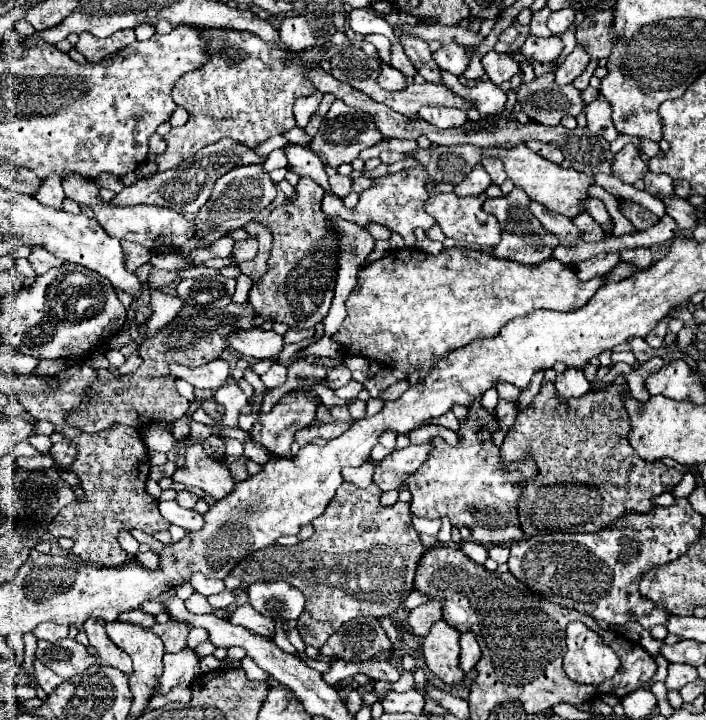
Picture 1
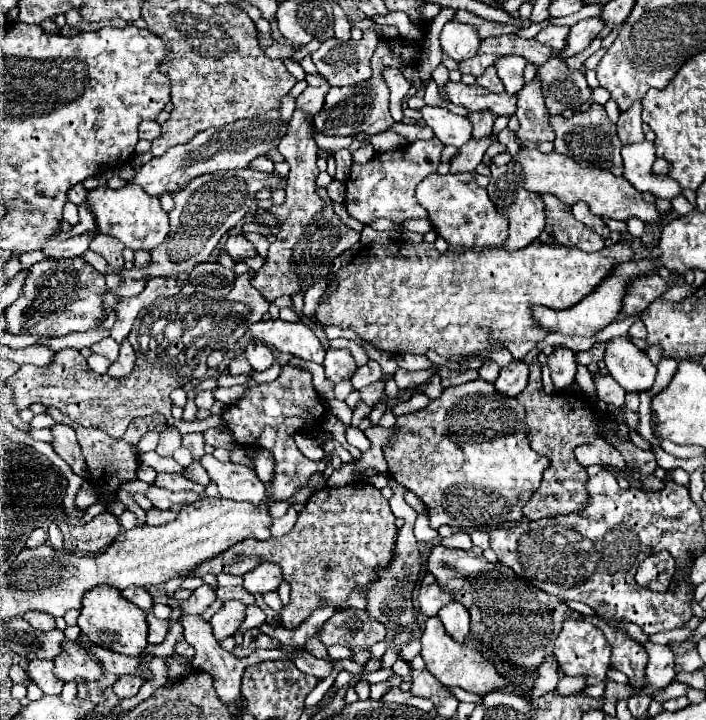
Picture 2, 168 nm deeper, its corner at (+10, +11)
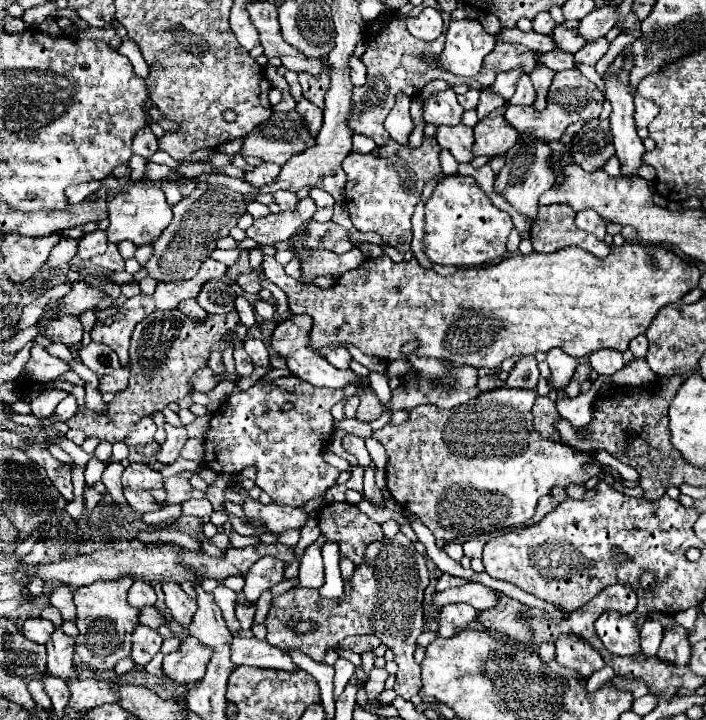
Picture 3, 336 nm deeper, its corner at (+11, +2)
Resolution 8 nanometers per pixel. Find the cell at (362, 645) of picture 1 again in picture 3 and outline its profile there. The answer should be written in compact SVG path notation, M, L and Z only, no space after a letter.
M369 634L369 636L349 636L339 644L339 648L363 654L363 652L375 650L379 644L381 644L381 640L377 636L373 636L373 634Z

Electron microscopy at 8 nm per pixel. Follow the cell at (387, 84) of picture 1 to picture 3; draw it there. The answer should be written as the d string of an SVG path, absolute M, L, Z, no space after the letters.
M401 92L397 96L397 104L391 108L391 112L385 120L385 128L387 128L389 136L399 144L407 144L409 134L413 130L413 122L409 116L409 104L411 104L411 98Z

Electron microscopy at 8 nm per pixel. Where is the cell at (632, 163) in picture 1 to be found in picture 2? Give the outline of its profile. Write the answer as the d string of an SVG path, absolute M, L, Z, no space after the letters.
M638 101L638 105L632 105L626 113L622 113L618 123L616 123L618 125L618 137L624 145L644 141L640 111L642 111L642 107L640 107L640 101Z

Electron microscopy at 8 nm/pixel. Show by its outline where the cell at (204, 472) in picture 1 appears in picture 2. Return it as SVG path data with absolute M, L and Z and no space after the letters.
M204 455L200 465L208 471L212 483L218 485L222 497L236 501L250 501L258 505L264 497L264 483L246 465L236 465L232 461L218 461L214 455Z

